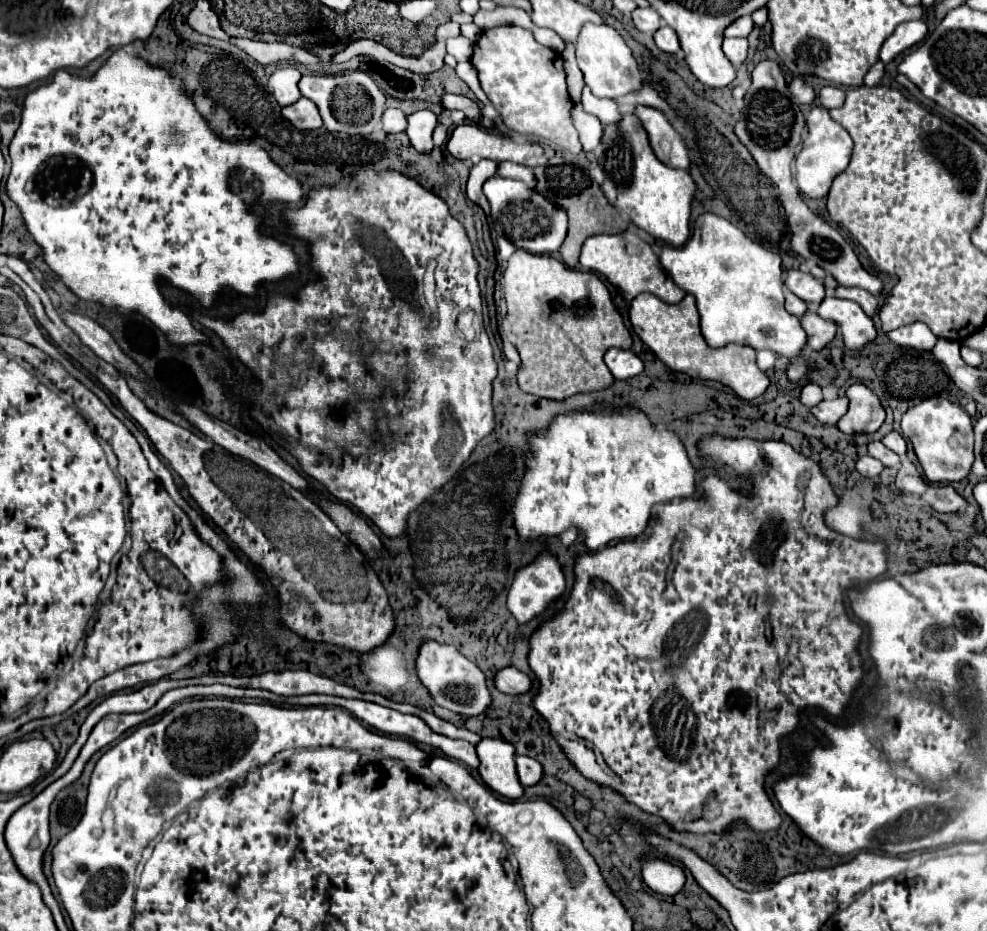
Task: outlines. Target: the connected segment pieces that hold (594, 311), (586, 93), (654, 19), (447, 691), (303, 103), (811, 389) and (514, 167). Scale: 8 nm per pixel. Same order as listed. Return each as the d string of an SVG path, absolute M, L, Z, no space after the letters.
M516 250L508 260L502 282L504 295L494 295L497 322L506 318L510 327L498 330L505 331L501 339L516 336L515 348L522 360L516 376L524 392L564 400L578 392L604 390L614 382L602 356L612 346L630 348L632 336L606 284L594 272L572 270L552 256Z
M588 86L583 89L581 104L586 112L594 114L602 124L618 122L624 114L633 113L635 110L635 106L628 104L617 105L608 98L594 96Z
M636 8L632 12L632 20L634 20L634 26L644 34L652 34L662 26L662 18L652 8Z
M426 642L420 648L418 660L416 660L416 672L418 672L418 678L422 680L422 684L430 690L436 704L442 708L448 708L456 714L478 716L478 714L484 714L492 704L492 696L486 688L484 672L476 664L466 660L454 646Z
M300 98L298 102L284 106L282 116L288 122L292 122L292 126L296 126L298 130L316 130L322 126L322 118L318 114L318 108L308 98Z
M814 382L804 384L802 396L800 396L800 402L802 402L804 406L812 408L812 406L816 406L816 402L822 402L822 400L824 400L824 398L822 398L822 388L820 388L818 384L814 384Z
M500 162L498 164L498 174L504 178L512 178L512 180L522 180L526 186L534 188L536 186L536 178L534 172L528 166L516 164L516 162Z

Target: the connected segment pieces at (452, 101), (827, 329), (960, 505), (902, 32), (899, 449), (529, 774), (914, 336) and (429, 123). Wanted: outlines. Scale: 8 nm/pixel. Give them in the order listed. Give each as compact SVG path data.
M446 94L446 96L442 98L442 106L444 106L444 108L448 108L448 110L462 110L462 112L466 112L466 110L474 108L476 104L474 104L470 98L466 98L466 96Z
M806 312L806 314L804 314L802 326L804 326L806 334L808 334L808 346L810 346L812 350L822 350L822 348L826 348L826 346L832 342L834 334L836 334L836 324L830 322L830 320L828 320L828 322L822 320L822 318L820 318L818 314L814 314L814 312Z
M930 486L920 494L922 500L926 500L932 510L936 512L946 512L946 514L960 514L966 510L968 502L952 488L952 486Z
M912 20L912 22L904 22L900 26L896 26L896 30L892 32L892 36L886 38L886 42L882 44L880 50L880 60L884 64L888 64L890 60L894 60L900 52L912 48L914 44L922 42L926 36L928 28L922 20Z
M898 432L886 434L886 436L882 438L882 444L884 444L886 448L890 448L892 452L896 452L898 456L904 456L904 454L906 454L906 440L904 440Z
M516 756L516 772L522 786L534 786L542 778L542 766L534 758Z
M914 322L906 328L898 328L892 334L888 334L888 338L898 348L906 350L932 350L932 346L936 346L938 342L938 338L932 334L932 330L928 330L924 322Z
M418 110L408 116L408 128L406 134L410 138L410 144L418 152L430 152L434 148L432 144L432 130L436 128L436 114L430 110Z

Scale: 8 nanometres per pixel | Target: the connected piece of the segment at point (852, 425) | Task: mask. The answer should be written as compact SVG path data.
M852 384L846 390L850 408L836 428L842 434L872 434L884 422L884 408L878 396L864 384Z

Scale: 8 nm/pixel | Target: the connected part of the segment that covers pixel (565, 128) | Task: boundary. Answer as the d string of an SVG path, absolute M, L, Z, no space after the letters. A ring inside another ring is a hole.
M520 26L484 30L480 40L474 44L472 64L478 70L482 90L502 114L502 120L510 130L542 136L574 154L582 150L578 132L570 118L574 102L566 90L562 58L554 50L538 44L530 30Z

